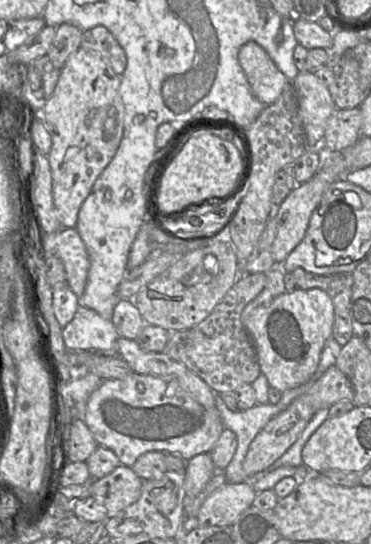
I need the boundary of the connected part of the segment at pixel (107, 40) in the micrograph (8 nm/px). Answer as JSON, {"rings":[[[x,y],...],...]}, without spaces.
{"rings":[[[95,26],[83,31],[80,48],[99,52],[110,64],[116,74],[122,76],[127,67],[124,49],[104,26]]]}

